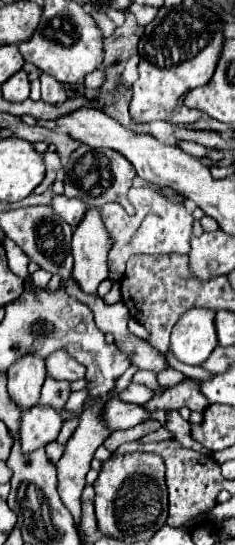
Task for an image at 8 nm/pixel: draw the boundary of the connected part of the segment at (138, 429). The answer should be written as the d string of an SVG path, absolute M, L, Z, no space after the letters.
M150 419L148 423L140 423L140 425L132 427L132 429L128 429L128 431L112 431L110 437L108 437L102 445L112 453L112 451L116 451L122 443L134 441L134 439L138 439L138 437L142 437L142 435L146 435L146 433L152 433L152 431L156 431L156 429L160 429L160 427L162 427L162 425L158 425L156 419Z

